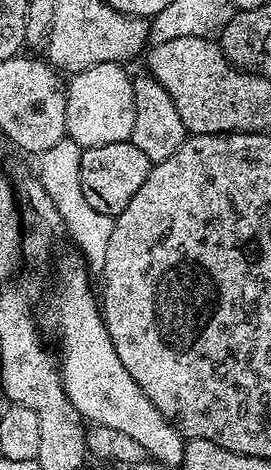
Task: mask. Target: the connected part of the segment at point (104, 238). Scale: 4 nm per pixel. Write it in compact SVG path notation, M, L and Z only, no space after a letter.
M69 138L56 142L56 146L44 150L38 157L38 172L36 178L48 198L56 205L56 210L62 219L65 235L70 235L76 245L77 251L86 262L89 275L94 278L101 277L104 270L104 257L108 250L108 242L112 239L112 226L114 217L100 214L100 210L92 210L84 198L84 190L80 190L80 158L83 148L75 140Z

